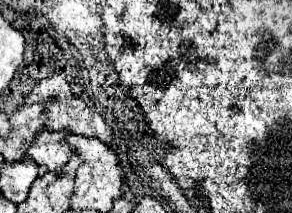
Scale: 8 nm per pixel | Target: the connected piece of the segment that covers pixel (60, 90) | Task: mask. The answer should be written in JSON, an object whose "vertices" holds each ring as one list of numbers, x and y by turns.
{"vertices":[[60,72,50,74,48,78,40,80,34,88,32,88,32,102,40,102,44,104,44,114,42,114,42,124,46,130,70,130,72,134,82,134,82,136,94,136,98,140,102,140,104,144,108,144,114,152,114,134,110,132,110,126,106,124,104,116,100,116,96,110,92,110,90,106,86,106,84,102,80,102,80,98,76,98,72,94,72,88,68,86,66,78]]}

